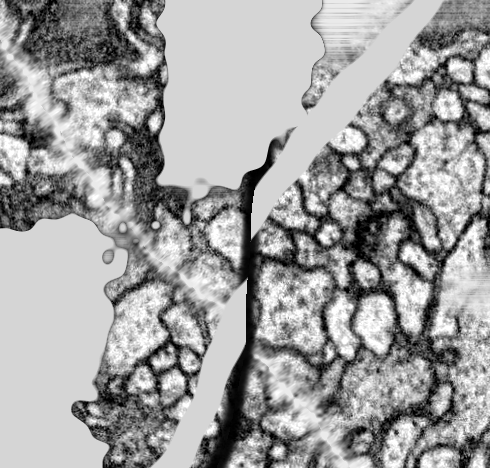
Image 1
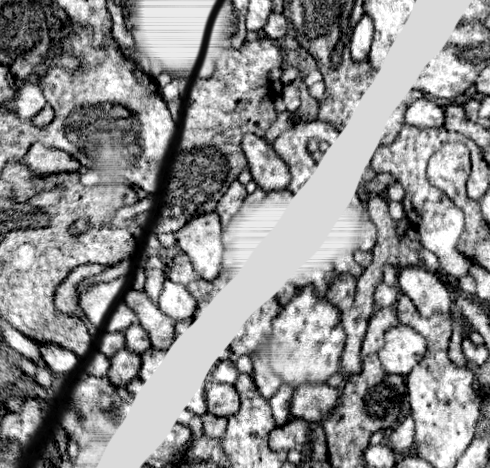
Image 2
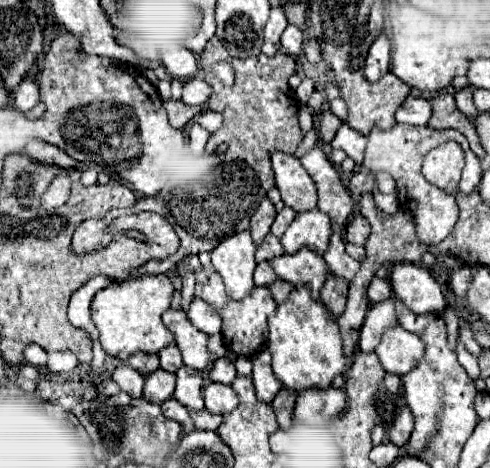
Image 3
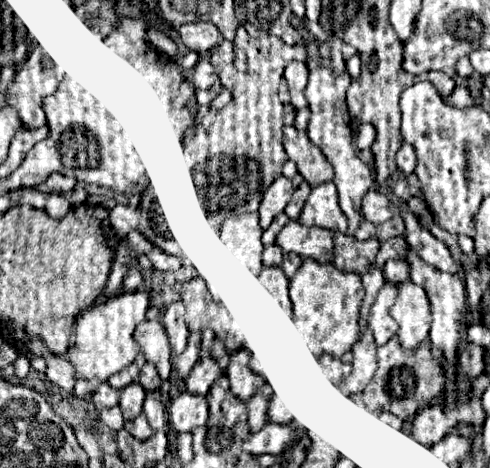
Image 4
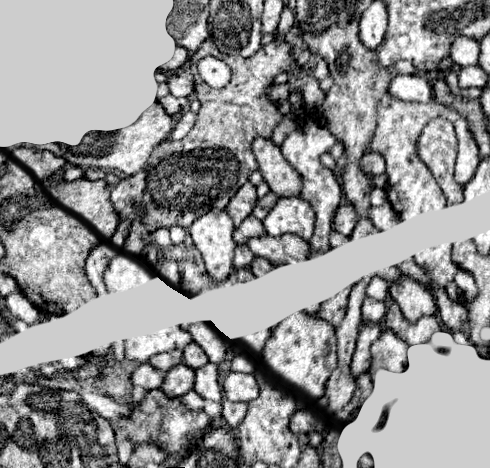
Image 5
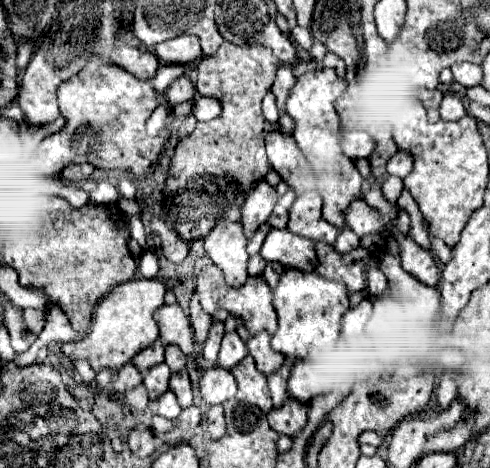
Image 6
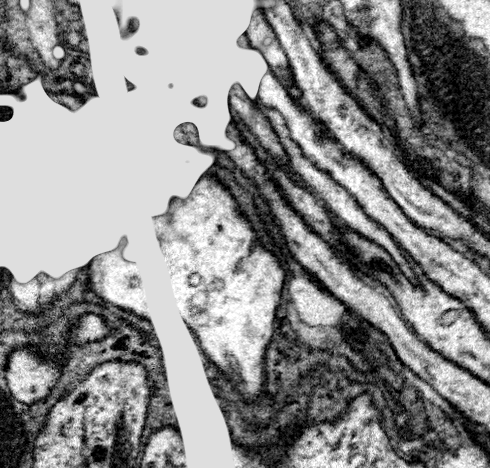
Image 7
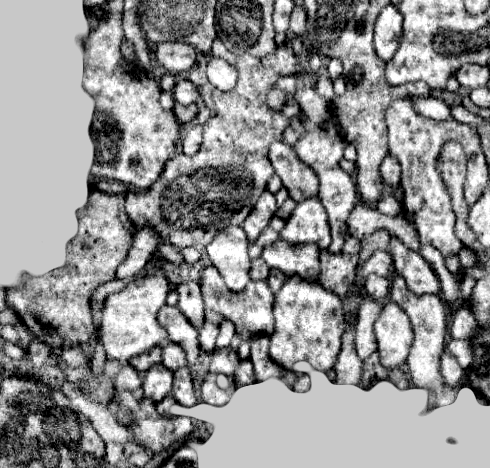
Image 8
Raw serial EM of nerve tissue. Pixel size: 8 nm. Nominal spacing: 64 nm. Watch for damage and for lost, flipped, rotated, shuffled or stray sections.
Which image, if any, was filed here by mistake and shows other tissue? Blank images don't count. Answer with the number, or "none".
7

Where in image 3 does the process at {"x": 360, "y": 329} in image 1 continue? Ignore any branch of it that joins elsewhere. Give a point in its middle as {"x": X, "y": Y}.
{"x": 399, "y": 352}

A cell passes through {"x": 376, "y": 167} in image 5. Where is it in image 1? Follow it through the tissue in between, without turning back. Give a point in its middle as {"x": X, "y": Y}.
{"x": 395, "y": 163}

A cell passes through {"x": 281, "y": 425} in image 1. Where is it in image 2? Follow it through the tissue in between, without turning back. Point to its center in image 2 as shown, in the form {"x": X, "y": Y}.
{"x": 292, "y": 436}

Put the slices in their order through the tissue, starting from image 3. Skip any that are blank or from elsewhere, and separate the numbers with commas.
3, 2, 5, 8, 4, 6, 1

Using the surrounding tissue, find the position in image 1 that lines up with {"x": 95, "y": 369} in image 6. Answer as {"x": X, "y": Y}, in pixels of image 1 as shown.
{"x": 105, "y": 372}

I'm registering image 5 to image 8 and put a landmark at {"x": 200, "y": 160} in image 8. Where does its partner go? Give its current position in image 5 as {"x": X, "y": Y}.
{"x": 186, "y": 143}

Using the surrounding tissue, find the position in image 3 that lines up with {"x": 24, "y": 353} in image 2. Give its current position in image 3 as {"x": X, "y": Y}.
{"x": 26, "y": 357}

